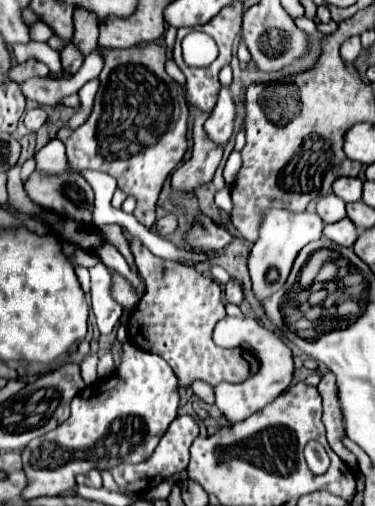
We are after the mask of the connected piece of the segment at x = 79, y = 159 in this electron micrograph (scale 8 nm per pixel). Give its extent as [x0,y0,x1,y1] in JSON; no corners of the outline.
[59,43,187,229]

